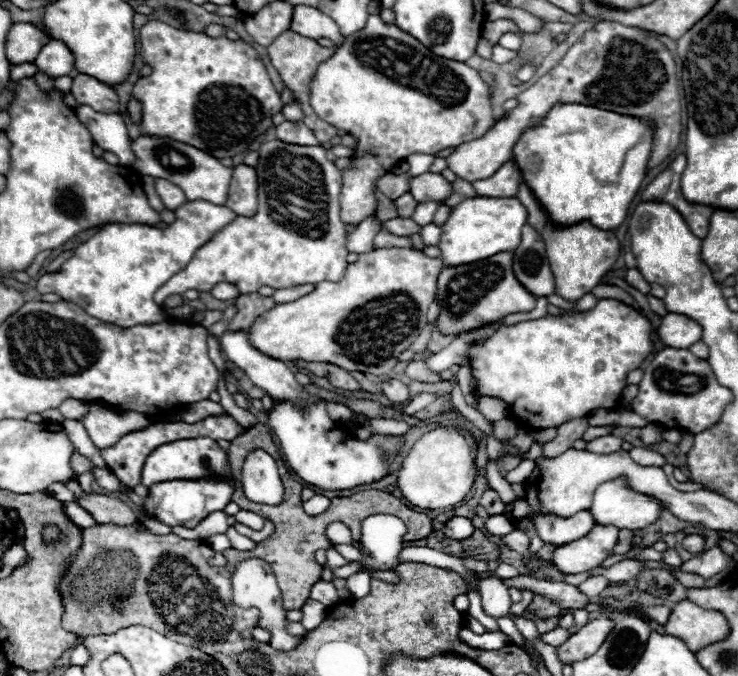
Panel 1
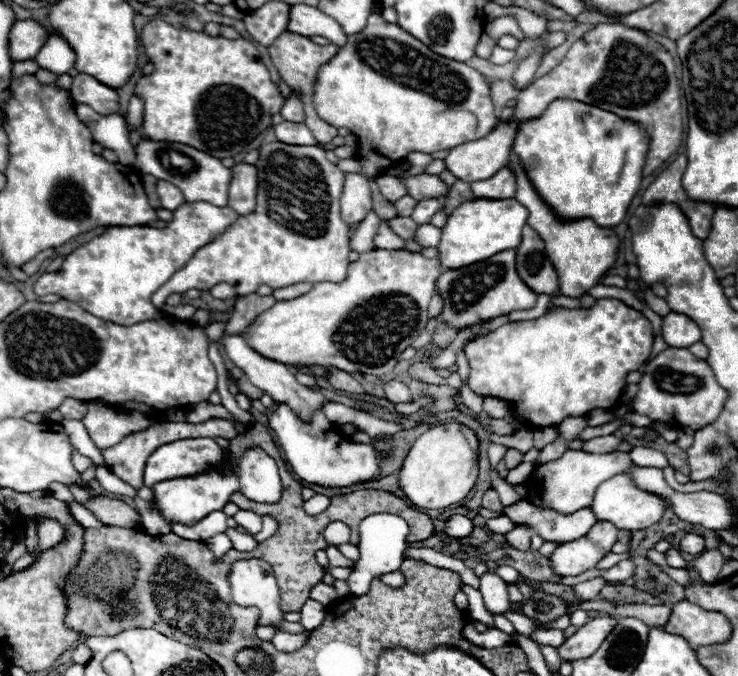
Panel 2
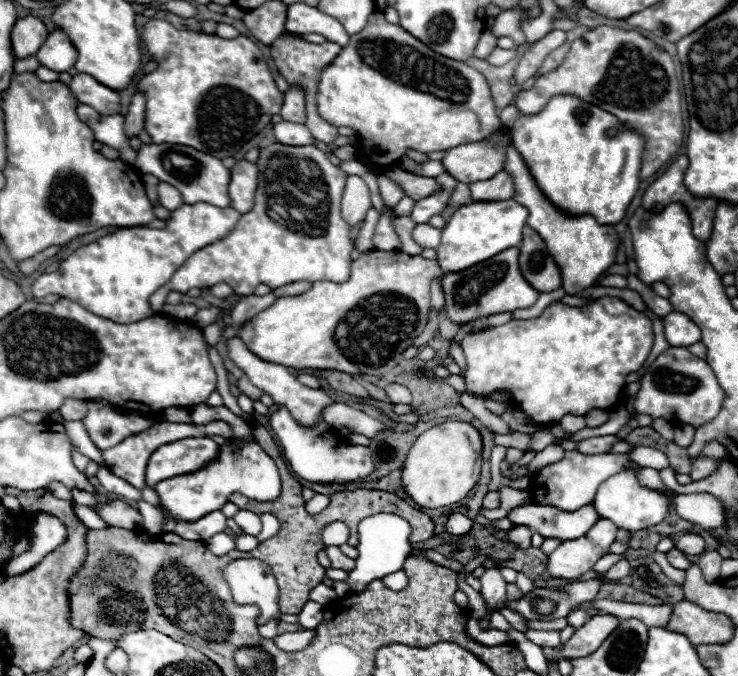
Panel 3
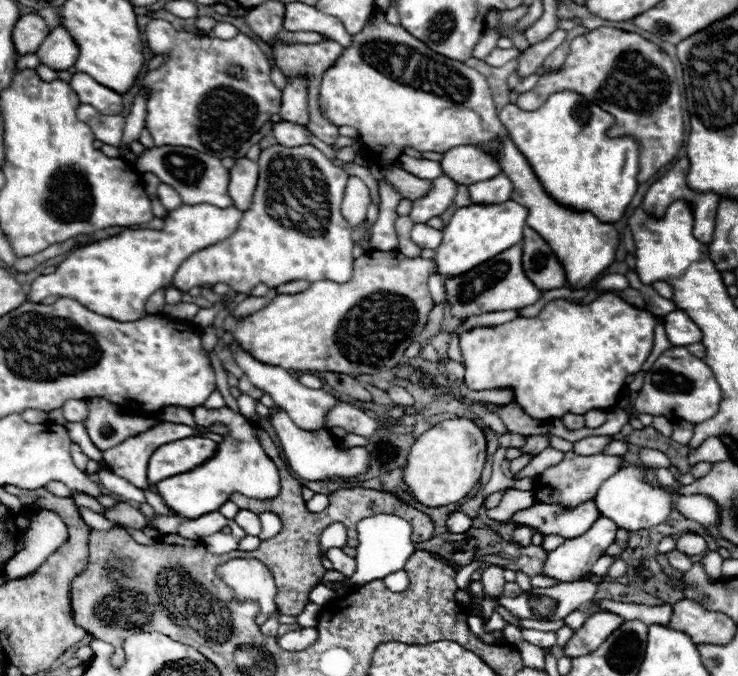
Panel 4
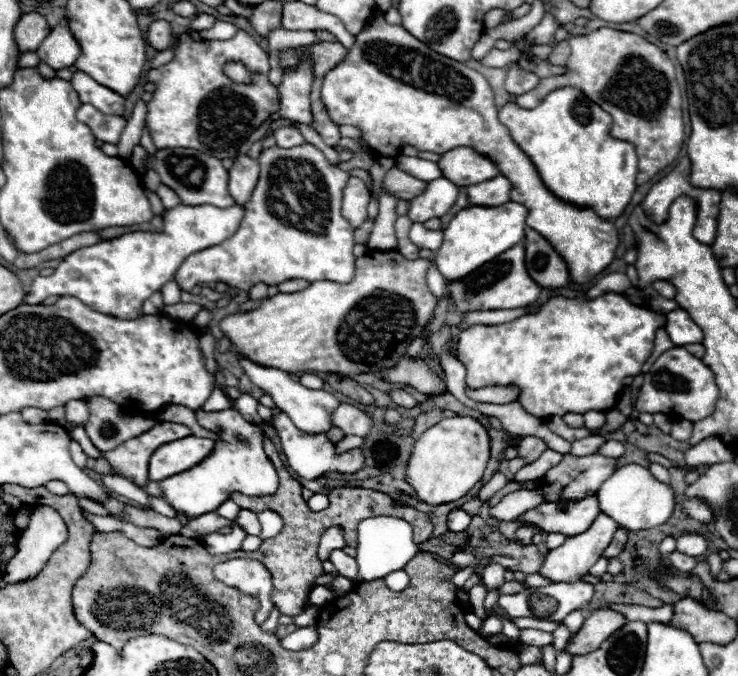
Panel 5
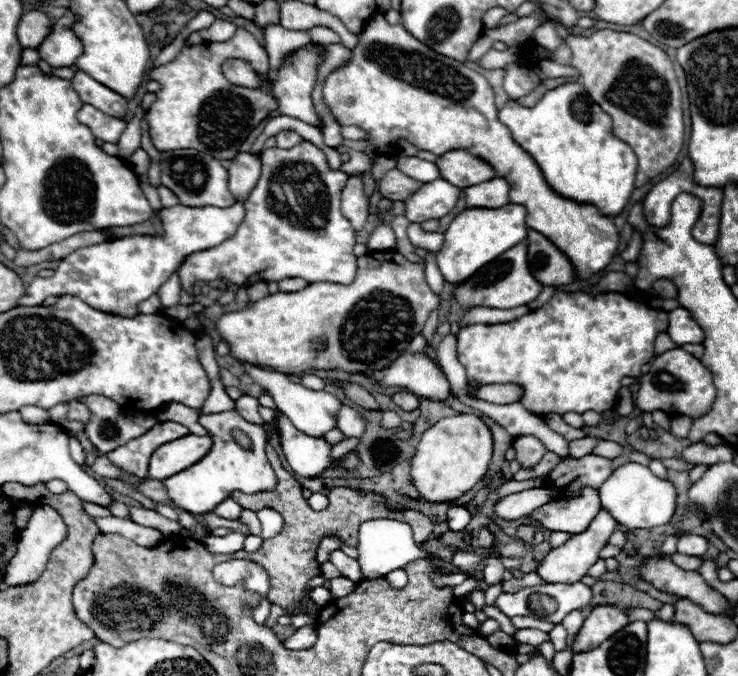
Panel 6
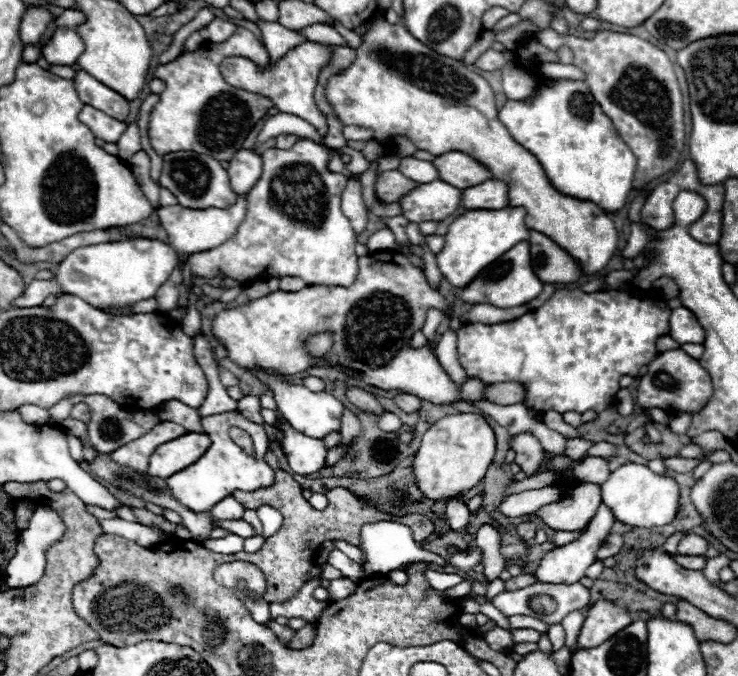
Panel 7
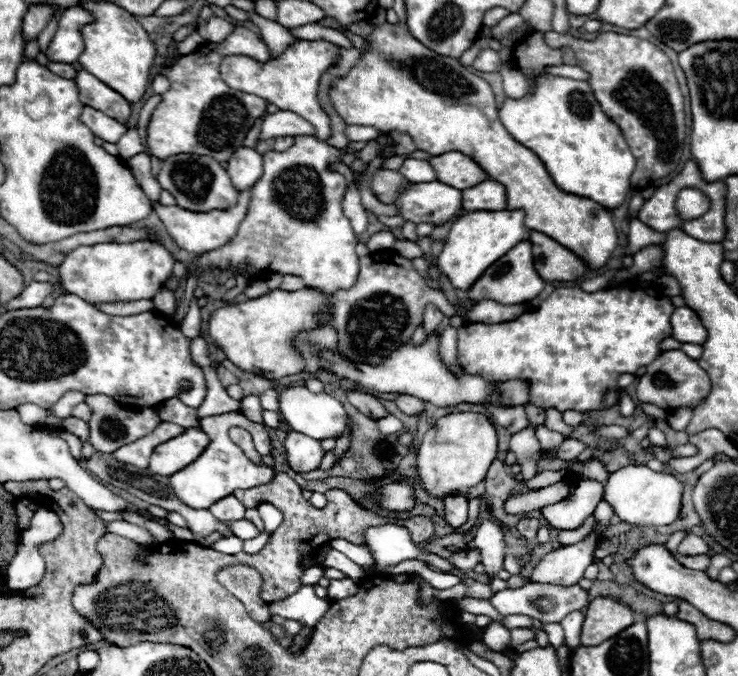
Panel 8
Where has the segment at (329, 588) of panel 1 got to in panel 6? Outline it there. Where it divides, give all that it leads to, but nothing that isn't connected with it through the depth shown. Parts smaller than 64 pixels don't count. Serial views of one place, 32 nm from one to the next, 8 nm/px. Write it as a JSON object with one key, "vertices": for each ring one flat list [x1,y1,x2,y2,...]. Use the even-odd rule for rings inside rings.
{"vertices":[[318,586,318,588,314,588,314,590,310,592,310,598,312,598,316,604,324,606,324,604,328,604,328,602,332,600,332,594,330,594,330,590,328,590,328,588]]}

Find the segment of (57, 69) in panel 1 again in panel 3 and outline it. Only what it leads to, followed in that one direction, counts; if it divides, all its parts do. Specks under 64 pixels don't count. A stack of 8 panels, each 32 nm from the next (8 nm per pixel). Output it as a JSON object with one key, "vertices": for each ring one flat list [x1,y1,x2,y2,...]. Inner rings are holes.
{"vertices":[[54,30,48,36,48,42,40,48,40,54,36,54,38,62,54,72,68,72,76,62,76,48,70,44,66,34,62,30]]}

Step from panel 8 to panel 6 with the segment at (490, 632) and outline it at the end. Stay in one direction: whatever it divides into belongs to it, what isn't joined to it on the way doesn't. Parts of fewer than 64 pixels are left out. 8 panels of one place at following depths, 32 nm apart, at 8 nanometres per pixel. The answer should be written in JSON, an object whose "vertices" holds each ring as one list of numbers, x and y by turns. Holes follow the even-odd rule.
{"vertices":[[502,630,496,631,494,634,487,636,486,640,496,649,511,648,515,645,514,639]]}

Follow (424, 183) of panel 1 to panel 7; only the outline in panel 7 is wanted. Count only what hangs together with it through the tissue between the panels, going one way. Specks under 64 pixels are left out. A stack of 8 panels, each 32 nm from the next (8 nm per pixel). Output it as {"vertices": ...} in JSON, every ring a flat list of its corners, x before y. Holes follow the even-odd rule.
{"vertices":[[388,170,380,178,376,178,376,194,384,202,398,202,408,194,408,190,414,190,418,182,406,178,400,170]]}

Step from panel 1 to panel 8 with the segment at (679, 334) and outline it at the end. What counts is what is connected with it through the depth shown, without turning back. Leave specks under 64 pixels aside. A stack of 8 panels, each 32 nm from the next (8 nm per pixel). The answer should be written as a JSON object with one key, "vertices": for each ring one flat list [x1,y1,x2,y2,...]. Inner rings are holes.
{"vertices":[[688,306,676,308,674,314,670,316,670,324,672,324,672,338,682,344,686,344,686,342,702,344,708,336,700,318]]}

